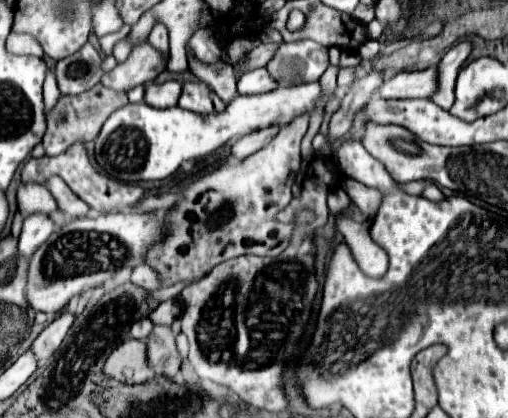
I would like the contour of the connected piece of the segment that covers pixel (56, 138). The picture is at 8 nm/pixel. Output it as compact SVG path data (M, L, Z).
M97 84L89 92L83 92L77 96L61 96L57 106L47 116L47 132L43 136L43 146L47 156L57 156L65 152L65 148L69 148L71 142L75 140L83 140L83 142L95 140L105 120L125 104L127 104L127 94L113 92L103 84Z

